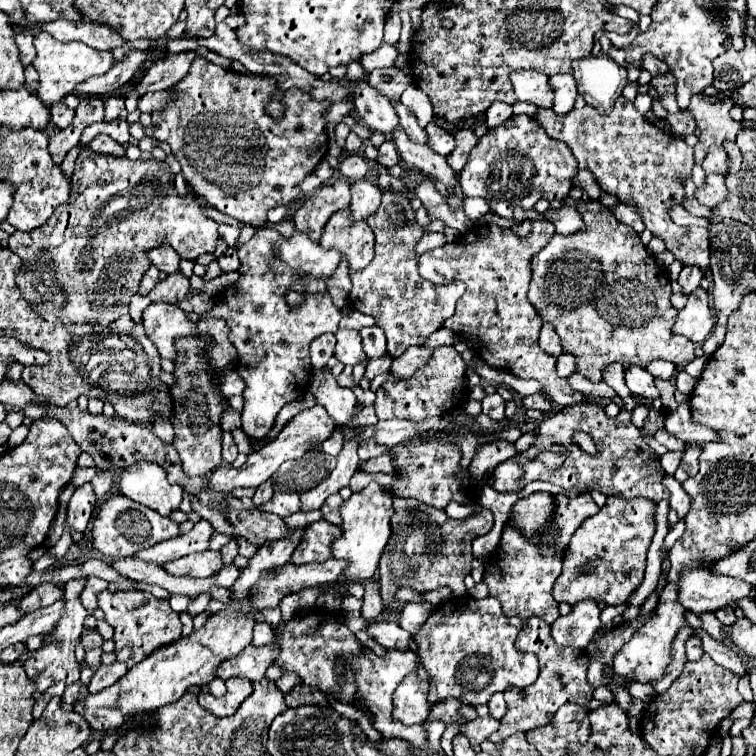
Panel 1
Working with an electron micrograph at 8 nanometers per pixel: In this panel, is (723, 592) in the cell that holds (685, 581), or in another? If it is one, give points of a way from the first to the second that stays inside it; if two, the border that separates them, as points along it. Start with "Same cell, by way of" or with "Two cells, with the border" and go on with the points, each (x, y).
Same cell, by way of (704, 592)

